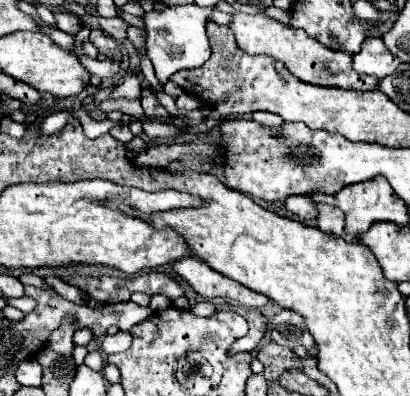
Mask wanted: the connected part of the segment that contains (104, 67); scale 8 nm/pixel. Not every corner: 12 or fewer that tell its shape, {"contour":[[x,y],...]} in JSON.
{"contour":[[74,38],[72,48],[92,76],[112,80],[122,70],[110,60],[88,58],[82,42]]}

